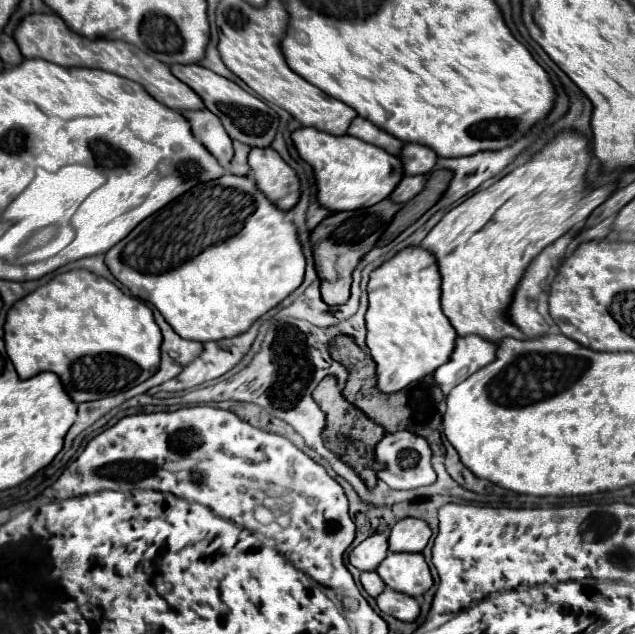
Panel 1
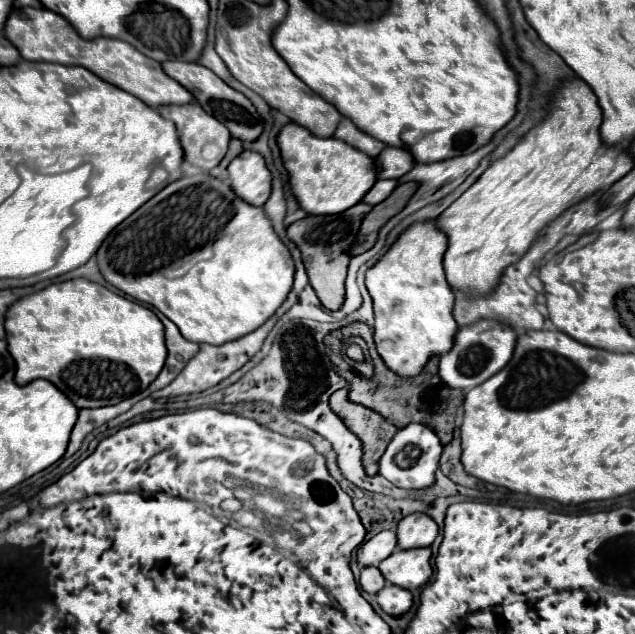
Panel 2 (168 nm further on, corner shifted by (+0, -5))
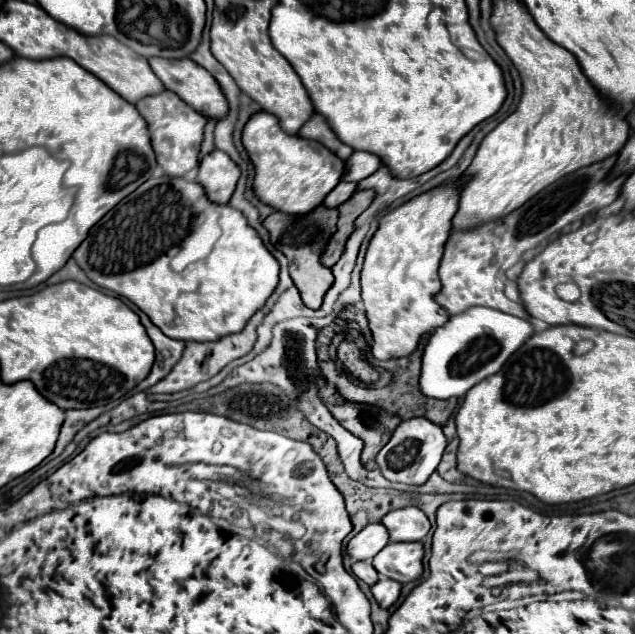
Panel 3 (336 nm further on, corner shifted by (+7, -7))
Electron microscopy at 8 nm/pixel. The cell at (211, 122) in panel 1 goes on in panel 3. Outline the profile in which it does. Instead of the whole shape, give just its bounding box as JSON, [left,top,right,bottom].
[135,89,205,179]

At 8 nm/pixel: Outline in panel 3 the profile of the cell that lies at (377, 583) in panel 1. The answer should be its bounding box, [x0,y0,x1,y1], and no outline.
[353,561,379,585]

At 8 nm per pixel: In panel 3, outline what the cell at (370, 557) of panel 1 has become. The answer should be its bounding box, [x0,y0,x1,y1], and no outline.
[347,523,389,561]

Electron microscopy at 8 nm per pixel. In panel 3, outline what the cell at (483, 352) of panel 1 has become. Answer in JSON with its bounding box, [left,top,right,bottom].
[419,307,535,399]

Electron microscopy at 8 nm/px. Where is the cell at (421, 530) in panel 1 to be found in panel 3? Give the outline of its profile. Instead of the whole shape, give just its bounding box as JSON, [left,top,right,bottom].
[381,507,431,541]

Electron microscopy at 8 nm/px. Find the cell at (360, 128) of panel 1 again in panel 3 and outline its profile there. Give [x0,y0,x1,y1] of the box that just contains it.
[299,113,353,159]

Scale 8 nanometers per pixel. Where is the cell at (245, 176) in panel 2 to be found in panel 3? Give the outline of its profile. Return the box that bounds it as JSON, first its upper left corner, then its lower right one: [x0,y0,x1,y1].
[195,151,239,203]

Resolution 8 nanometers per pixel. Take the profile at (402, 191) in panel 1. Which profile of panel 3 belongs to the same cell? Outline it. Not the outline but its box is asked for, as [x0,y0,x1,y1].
[325,181,355,207]

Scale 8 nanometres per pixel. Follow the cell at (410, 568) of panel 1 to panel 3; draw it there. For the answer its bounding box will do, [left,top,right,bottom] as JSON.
[373,541,423,583]

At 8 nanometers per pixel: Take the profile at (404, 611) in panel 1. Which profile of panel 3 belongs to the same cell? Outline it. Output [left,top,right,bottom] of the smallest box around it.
[371,577,401,607]

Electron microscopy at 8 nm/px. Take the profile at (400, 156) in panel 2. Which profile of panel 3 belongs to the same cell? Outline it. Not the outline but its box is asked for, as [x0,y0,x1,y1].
[345,151,381,181]

